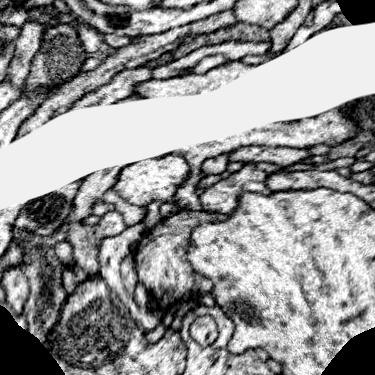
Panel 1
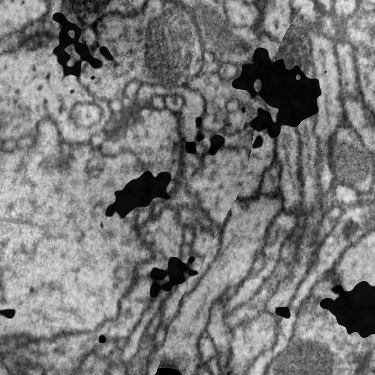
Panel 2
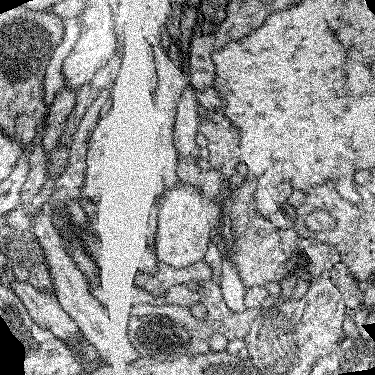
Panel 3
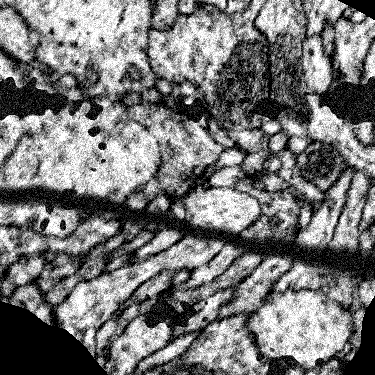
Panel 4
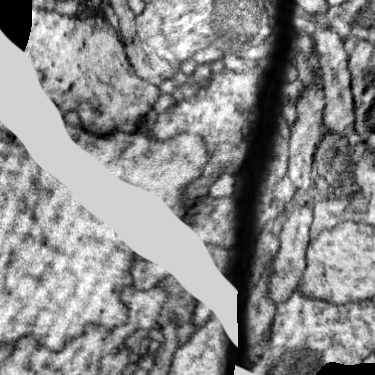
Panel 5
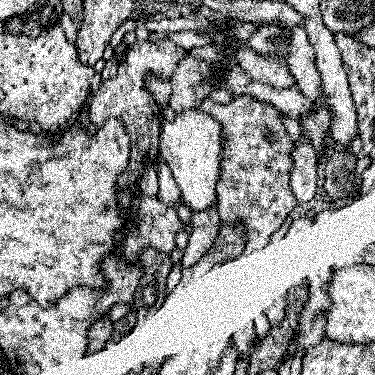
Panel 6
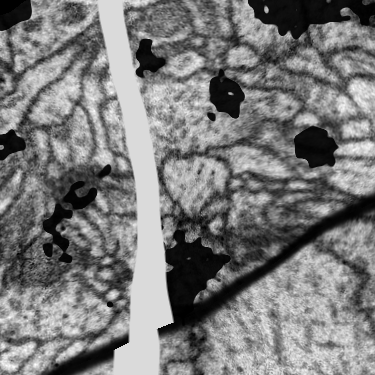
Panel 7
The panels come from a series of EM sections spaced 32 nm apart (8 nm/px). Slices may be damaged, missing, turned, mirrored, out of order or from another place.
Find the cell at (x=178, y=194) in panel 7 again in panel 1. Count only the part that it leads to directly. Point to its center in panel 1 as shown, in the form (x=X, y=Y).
(x=147, y=179)

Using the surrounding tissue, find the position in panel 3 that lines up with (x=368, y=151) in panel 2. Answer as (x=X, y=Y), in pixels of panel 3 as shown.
(x=17, y=275)

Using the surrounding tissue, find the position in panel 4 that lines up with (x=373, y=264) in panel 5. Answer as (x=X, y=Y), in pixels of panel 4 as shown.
(x=314, y=341)

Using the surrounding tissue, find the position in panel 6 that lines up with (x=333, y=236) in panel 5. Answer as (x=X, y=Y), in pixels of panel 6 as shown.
(x=354, y=275)

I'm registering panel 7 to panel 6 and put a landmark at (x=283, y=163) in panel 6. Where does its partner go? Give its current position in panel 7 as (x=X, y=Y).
(x=165, y=91)

